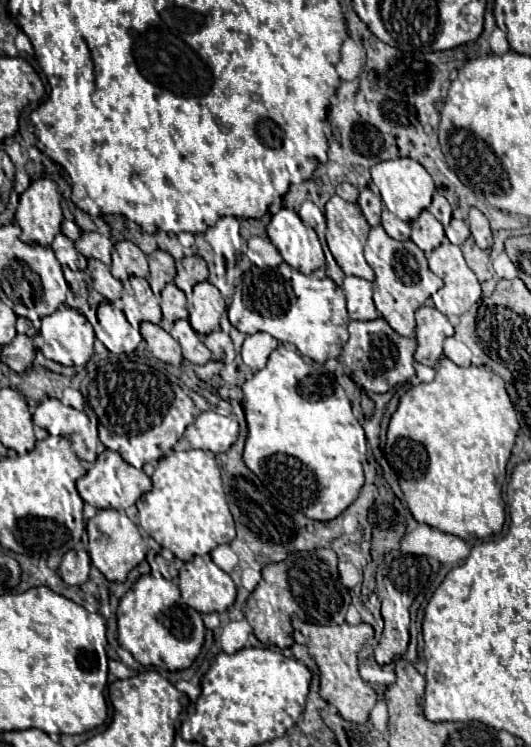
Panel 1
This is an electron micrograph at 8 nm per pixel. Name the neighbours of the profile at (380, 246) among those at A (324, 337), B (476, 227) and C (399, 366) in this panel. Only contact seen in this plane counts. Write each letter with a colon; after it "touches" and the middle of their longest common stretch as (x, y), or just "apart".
A: apart
B: apart
C: touches (393, 328)

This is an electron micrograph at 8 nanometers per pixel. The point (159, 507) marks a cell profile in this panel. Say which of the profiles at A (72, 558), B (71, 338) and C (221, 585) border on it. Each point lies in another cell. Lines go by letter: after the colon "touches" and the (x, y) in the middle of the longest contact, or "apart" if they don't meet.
A: apart
B: apart
C: touches (194, 556)

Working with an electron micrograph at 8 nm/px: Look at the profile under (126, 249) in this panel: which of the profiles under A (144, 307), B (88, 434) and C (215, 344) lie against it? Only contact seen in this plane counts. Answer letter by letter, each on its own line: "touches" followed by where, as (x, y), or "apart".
A: touches (136, 277)
B: apart
C: apart

